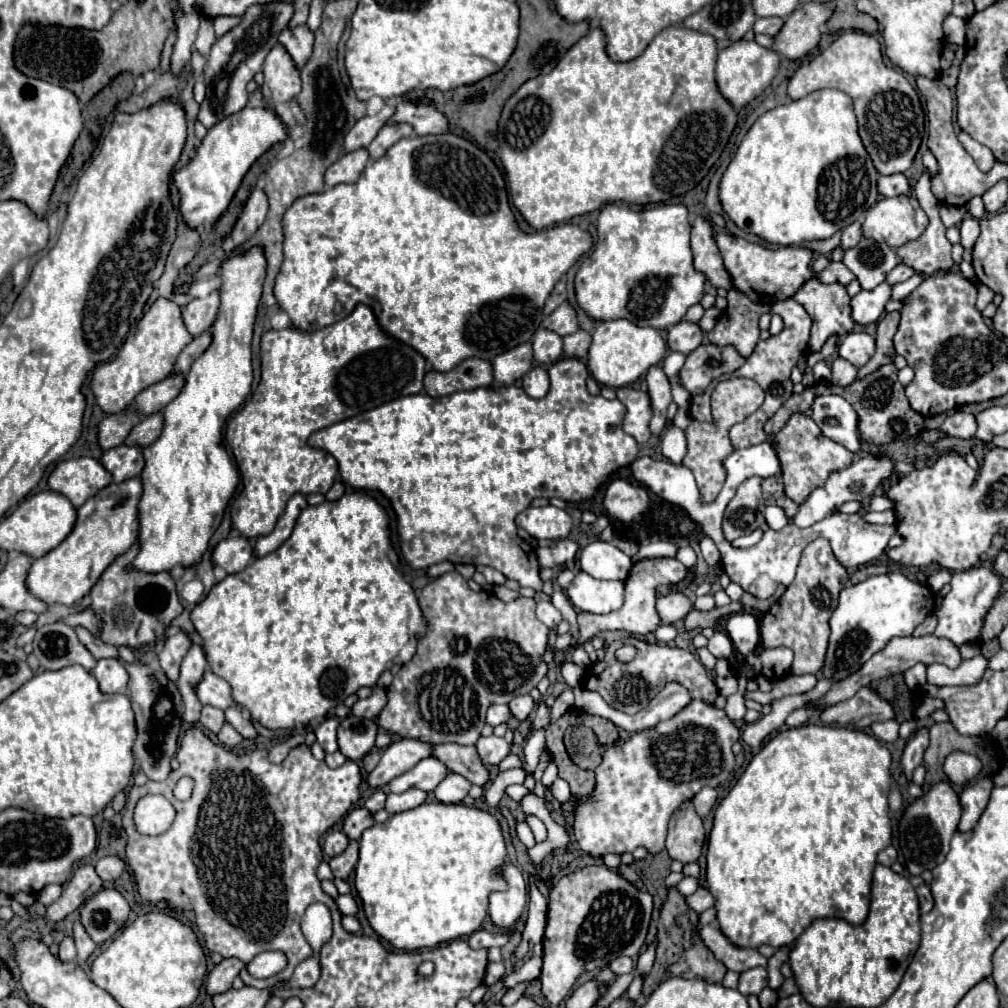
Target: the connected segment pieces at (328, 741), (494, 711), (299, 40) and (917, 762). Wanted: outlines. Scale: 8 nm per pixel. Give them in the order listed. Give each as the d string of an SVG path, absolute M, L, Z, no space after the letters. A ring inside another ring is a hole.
M327 718L317 730L317 742L321 744L321 748L331 754L331 752L337 752L337 738L335 738L335 732L337 732L337 726L339 726L339 720L337 718Z
M493 704L493 706L487 710L485 722L487 722L489 726L497 726L497 724L501 724L501 722L507 722L509 716L511 716L511 710L509 710L507 704Z
M297 26L297 28L285 28L279 36L281 46L287 50L287 54L293 58L297 68L301 70L305 62L311 56L313 48L313 32L307 26Z
M925 728L917 730L909 738L909 742L907 742L905 750L903 750L903 758L901 758L901 764L903 764L903 772L907 776L907 782L911 782L913 770L923 764L923 752L925 752L927 746L929 746L929 734L927 734Z

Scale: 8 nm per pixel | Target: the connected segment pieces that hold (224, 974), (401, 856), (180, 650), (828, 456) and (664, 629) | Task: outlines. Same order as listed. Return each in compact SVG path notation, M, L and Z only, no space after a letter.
M225 958L221 964L217 964L207 976L207 992L209 992L209 996L229 990L235 976L241 972L243 966L245 964L241 964L241 960L237 960L237 958Z
M443 802L421 804L417 808L393 814L387 822L375 824L373 828L363 832L363 836L359 840L359 862L357 862L357 868L355 868L355 888L357 888L357 894L363 902L363 910L365 910L365 916L369 920L371 928L381 938L385 938L387 942L391 942L399 950L433 948L441 942L449 942L449 940L455 940L455 938L467 938L481 928L483 918L487 916L487 896L495 890L505 890L507 888L507 882L501 876L501 868L503 868L505 860L507 860L507 848L505 848L503 830L501 830L499 820L491 812L471 808L471 806L465 806L465 804L443 804Z
M179 632L163 642L163 646L159 650L159 662L161 662L163 672L169 676L169 680L177 682L181 660L189 648L191 648L191 640L185 632Z
M791 414L785 426L775 434L773 446L777 450L781 470L783 472L783 484L785 484L785 496L793 502L801 504L809 498L809 494L815 488L825 486L825 480L831 472L839 472L849 468L853 462L853 452L843 448L841 444L825 438L811 416L805 414Z
M661 624L657 630L655 630L655 638L659 642L671 642L673 638L677 636L677 630L673 626L667 626L667 624Z

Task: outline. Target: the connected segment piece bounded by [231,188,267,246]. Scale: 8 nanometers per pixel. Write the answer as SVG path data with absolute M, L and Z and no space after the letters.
M255 188L231 232L235 246L245 244L253 236L253 232L257 232L257 228L265 222L265 214L267 214L267 196L263 190Z

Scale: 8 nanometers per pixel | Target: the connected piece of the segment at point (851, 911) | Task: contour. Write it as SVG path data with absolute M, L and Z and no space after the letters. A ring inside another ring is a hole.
M805 724L799 728L789 728L771 738L761 752L749 762L743 776L731 788L731 792L721 800L715 810L715 824L709 834L709 850L707 850L707 886L711 894L717 898L715 910L717 920L721 924L721 932L737 946L743 948L759 948L761 944L769 944L773 948L781 948L791 944L811 922L813 918L843 918L851 924L861 924L869 912L869 892L871 892L871 876L877 864L879 850L891 844L891 822L889 822L889 790L891 790L891 752L877 738L849 726L837 724Z

